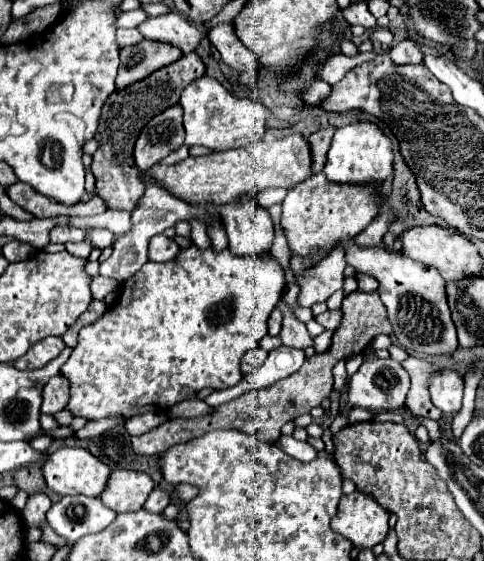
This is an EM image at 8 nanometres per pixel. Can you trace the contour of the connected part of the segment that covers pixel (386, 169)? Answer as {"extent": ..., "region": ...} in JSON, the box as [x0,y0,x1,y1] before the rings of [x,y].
{"extent":[323,121,393,183],"region":[[[359,121],[359,123],[339,127],[333,135],[323,171],[329,181],[337,181],[337,183],[385,181],[393,173],[393,143],[371,121]]]}

